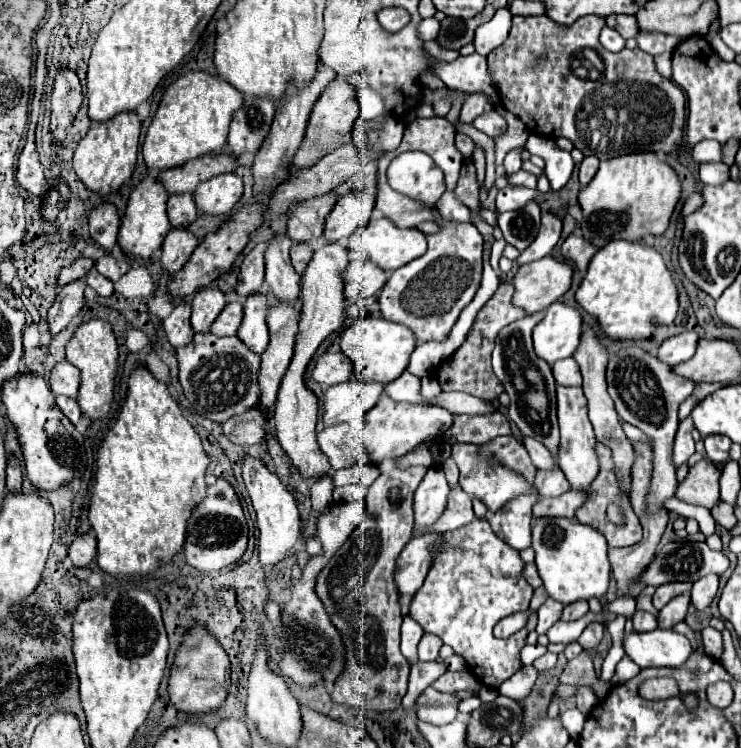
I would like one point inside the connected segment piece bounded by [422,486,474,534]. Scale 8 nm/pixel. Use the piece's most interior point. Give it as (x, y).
(459, 513)

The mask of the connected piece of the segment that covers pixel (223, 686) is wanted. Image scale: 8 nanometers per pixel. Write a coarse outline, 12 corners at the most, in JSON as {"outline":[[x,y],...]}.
{"outline":[[202,628],[176,652],[168,694],[208,714],[228,698],[230,662]]}

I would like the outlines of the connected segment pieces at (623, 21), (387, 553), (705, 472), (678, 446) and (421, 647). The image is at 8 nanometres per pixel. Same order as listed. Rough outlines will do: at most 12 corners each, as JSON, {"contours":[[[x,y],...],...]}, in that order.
{"contours":[[[610,14],[606,24],[624,38],[638,34],[636,18]],[[378,464],[366,518],[316,580],[346,646],[332,700],[396,710],[394,582],[424,466]],[[704,458],[690,468],[676,496],[712,510],[722,470]],[[690,418],[680,422],[674,440],[674,466],[694,454]],[[424,634],[418,644],[420,662],[436,660],[442,642]]]}

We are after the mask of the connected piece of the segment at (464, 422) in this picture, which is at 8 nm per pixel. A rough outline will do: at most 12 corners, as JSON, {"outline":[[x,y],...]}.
{"outline":[[500,412],[456,416],[444,440],[484,444],[512,434]]}

